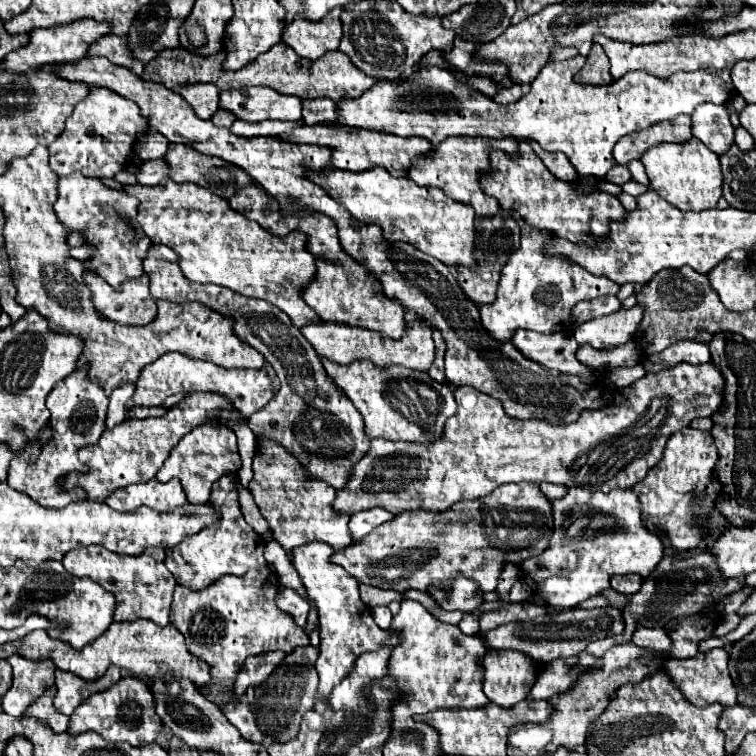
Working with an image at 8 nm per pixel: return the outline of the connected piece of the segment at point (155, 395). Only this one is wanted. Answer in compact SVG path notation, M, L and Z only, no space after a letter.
M168 352L152 364L144 366L136 382L136 394L130 400L130 406L160 406L168 396L176 392L220 392L230 398L246 418L264 408L274 396L272 384L264 370L222 370L210 362L198 362L180 352Z

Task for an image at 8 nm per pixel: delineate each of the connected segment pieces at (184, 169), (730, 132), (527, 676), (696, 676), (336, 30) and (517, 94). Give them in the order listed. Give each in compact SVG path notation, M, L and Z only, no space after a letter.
M170 144L168 152L166 152L166 160L172 166L170 178L176 180L178 184L194 182L194 184L198 184L202 188L208 188L210 192L214 192L214 194L218 194L220 198L226 198L226 200L230 200L234 194L238 194L238 190L242 190L242 186L256 184L254 178L250 178L250 174L244 174L242 168L238 168L234 164L228 164L218 156L204 156L204 154L192 150L184 144Z
M710 102L698 106L692 114L692 136L716 154L726 152L734 142L734 126L728 120L726 108Z
M492 650L482 660L486 668L484 694L498 706L510 708L526 700L536 682L536 664L516 650Z
M714 648L708 652L700 652L696 658L690 658L686 662L680 660L666 660L664 670L678 686L682 696L692 702L694 706L708 706L712 702L720 702L722 706L734 706L736 704L736 688L732 684L732 678L728 674L728 652L724 648Z
M332 10L330 16L320 22L308 22L306 18L294 18L282 32L282 40L294 48L302 58L318 60L330 50L338 50L342 40L340 10Z
M512 84L508 88L500 88L498 94L494 96L494 100L498 104L510 104L510 102L520 100L528 90L530 90L530 84Z

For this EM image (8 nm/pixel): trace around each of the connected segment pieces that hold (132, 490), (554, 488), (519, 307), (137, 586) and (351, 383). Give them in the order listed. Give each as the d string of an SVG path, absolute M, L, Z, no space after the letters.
M156 478L146 484L134 484L124 490L116 490L112 496L106 498L106 504L120 512L130 512L140 506L148 506L154 510L174 510L186 504L186 492L182 484L172 478L168 482L158 482Z
M542 482L540 484L540 492L552 502L556 498L562 498L566 494L566 486L560 486L560 484L548 484L548 482Z
M518 218L518 224L522 228L522 244L502 268L502 278L500 278L496 300L480 308L482 324L496 340L500 342L510 340L518 328L536 330L542 334L568 330L570 310L578 302L618 294L620 286L616 282L610 282L610 278L594 276L586 268L570 262L568 258L548 256L544 248L548 240L554 238L554 234L528 226L522 218Z
M88 546L88 548L70 550L64 556L62 564L66 572L80 578L90 578L96 584L100 584L104 590L114 594L116 598L114 620L116 622L146 618L158 626L166 626L170 602L172 602L172 590L176 582L170 570L166 570L164 558L166 558L164 550L144 550L138 556L122 556L122 554L114 554L106 550L104 546Z
M322 360L322 364L328 376L334 378L334 382L346 392L346 396L364 416L366 434L370 438L418 442L422 446L430 446L432 442L442 438L446 420L454 416L456 402L452 390L446 384L432 380L426 372L408 370L404 366L390 366L382 370L366 360L354 362L350 366L328 360Z

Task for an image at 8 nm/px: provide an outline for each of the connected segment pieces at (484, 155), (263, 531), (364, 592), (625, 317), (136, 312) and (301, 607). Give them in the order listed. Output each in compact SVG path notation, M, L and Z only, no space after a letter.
M454 136L446 138L438 148L434 148L434 154L414 162L410 170L410 178L420 186L438 186L444 190L446 196L470 204L478 216L494 216L502 208L498 206L496 198L490 198L480 188L480 176L490 170L490 148L504 150L506 154L518 154L518 140L516 138L502 138L502 140L490 140L490 138L470 138L470 136Z
M240 486L240 506L242 506L242 512L244 512L244 518L246 518L246 522L260 534L260 536L264 536L264 538L272 538L272 534L270 534L270 526L268 526L268 522L260 516L260 512L258 512L258 508L254 506L254 500L252 500L252 494L248 492L248 490L244 490L242 486Z
M360 584L360 596L362 596L364 604L370 606L370 608L388 606L390 602L402 602L404 600L402 592L382 590L382 588L376 588L376 586L366 586L366 584Z
M642 306L622 308L618 314L610 314L606 318L594 318L594 322L584 322L574 330L574 338L578 344L590 344L594 348L616 348L634 338L640 322L642 322Z
M84 270L84 282L90 286L94 308L104 318L126 326L146 324L154 320L156 300L148 290L148 274L132 278L130 282L122 282L120 290L110 288L104 278L98 278L98 274L90 274L88 270Z
M280 588L278 592L278 600L276 600L278 608L292 614L294 616L294 622L298 626L304 626L306 624L306 618L308 618L308 602L304 602L294 590L288 590L288 588Z

